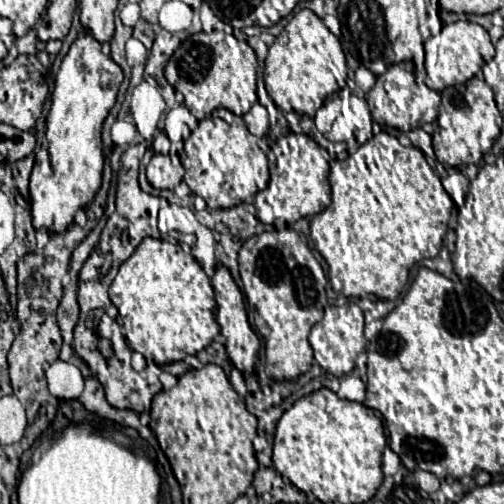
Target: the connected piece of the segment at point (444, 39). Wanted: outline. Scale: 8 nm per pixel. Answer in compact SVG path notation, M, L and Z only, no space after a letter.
M457 21L443 25L438 36L430 36L424 42L426 50L426 72L428 88L434 88L436 92L442 92L448 86L464 84L466 80L474 78L486 62L490 62L495 55L495 47L490 42L488 32L470 21Z

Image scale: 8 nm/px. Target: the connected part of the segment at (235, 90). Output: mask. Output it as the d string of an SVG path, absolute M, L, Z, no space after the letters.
M198 32L182 42L170 58L164 74L166 80L184 94L186 108L202 120L216 108L226 108L238 116L246 114L252 104L258 102L256 68L256 54L246 42L240 42L234 36L228 38L226 32Z

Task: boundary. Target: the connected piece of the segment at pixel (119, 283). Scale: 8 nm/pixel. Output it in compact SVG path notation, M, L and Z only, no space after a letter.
M144 238L140 246L134 250L134 254L126 262L122 262L108 294L112 304L118 308L128 346L142 354L146 346L146 350L150 352L152 360L158 366L172 364L184 360L184 356L188 354L200 352L220 334L220 326L214 318L216 302L214 302L214 290L210 278L204 274L204 270L190 254L190 248L186 244L170 244L166 240Z

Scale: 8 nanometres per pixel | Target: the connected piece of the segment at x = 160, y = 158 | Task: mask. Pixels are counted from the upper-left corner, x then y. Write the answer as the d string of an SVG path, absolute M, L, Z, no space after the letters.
M154 154L146 168L146 176L148 176L150 184L160 190L164 190L164 188L174 190L182 182L184 173L185 170L180 161L176 161L175 166L172 158L164 156L164 154Z

